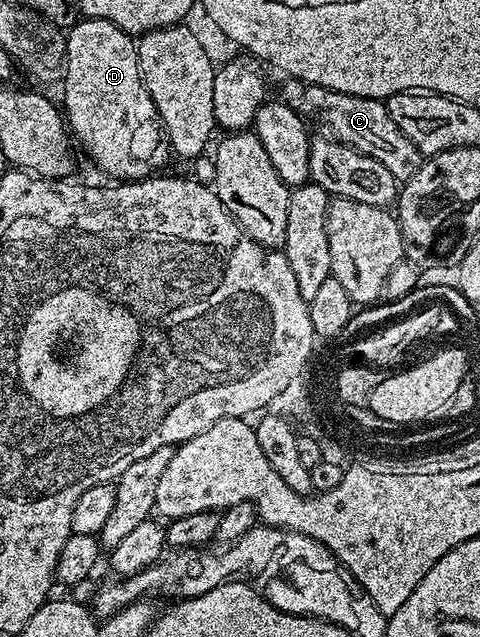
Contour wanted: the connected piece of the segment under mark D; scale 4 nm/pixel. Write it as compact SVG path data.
M77 19L67 29L66 60L64 62L64 104L62 112L66 117L71 135L80 139L80 144L92 155L92 160L104 172L116 176L117 181L131 182L151 177L170 157L168 135L160 121L158 110L144 85L144 79L138 66L136 53L137 41L105 20Z

